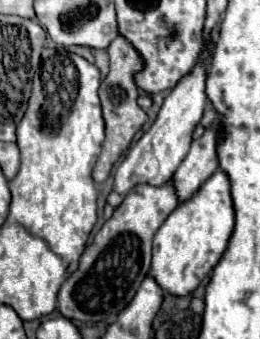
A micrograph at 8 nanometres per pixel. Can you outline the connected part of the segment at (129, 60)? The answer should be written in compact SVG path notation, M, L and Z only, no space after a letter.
M116 37L110 43L108 53L110 53L110 73L100 85L100 101L102 101L104 121L106 121L106 141L104 141L104 147L102 147L102 155L98 157L98 163L92 171L92 177L94 177L96 183L102 183L102 181L108 179L114 161L120 157L122 151L128 149L128 145L134 137L134 131L140 129L146 121L146 113L136 103L138 87L136 87L136 81L134 81L134 75L142 69L142 57L124 37Z

